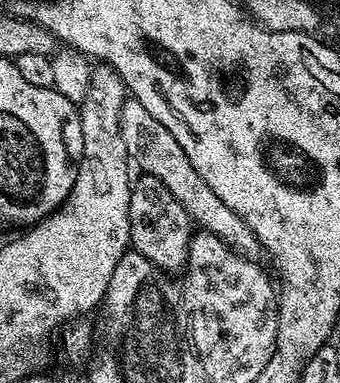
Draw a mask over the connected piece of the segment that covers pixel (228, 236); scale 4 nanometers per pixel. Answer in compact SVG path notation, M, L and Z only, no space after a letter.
M125 100L120 111L120 126L122 139L126 143L126 151L134 162L135 168L137 165L138 168L144 169L140 171L147 176L157 177L170 191L170 195L174 195L174 199L178 199L178 203L186 207L189 217L203 232L218 235L230 248L249 259L261 256L260 240L256 238L254 231L241 217L234 215L234 211L230 211L230 207L226 207L226 203L222 203L222 199L218 199L218 195L214 195L210 187L206 187L206 179L202 179L202 175L194 171L178 139L174 139L174 135L170 135L170 131L166 131L166 127L162 127L162 123L158 123L158 119L154 119L154 115L150 115L150 111L146 111L146 107L142 107L140 101Z

